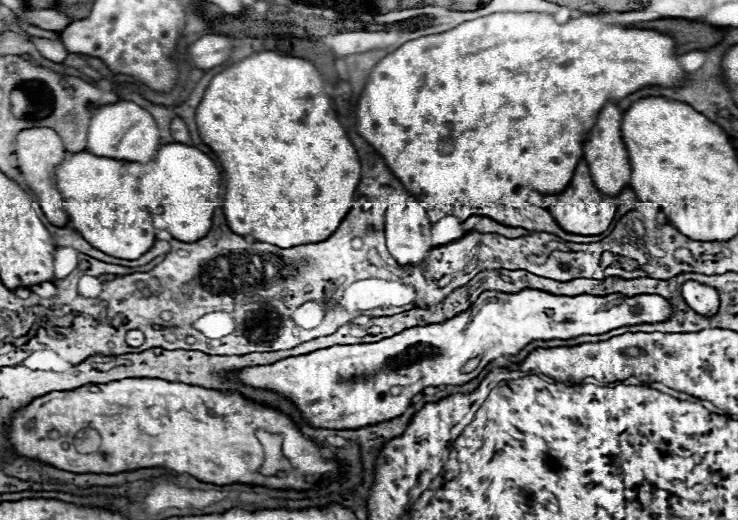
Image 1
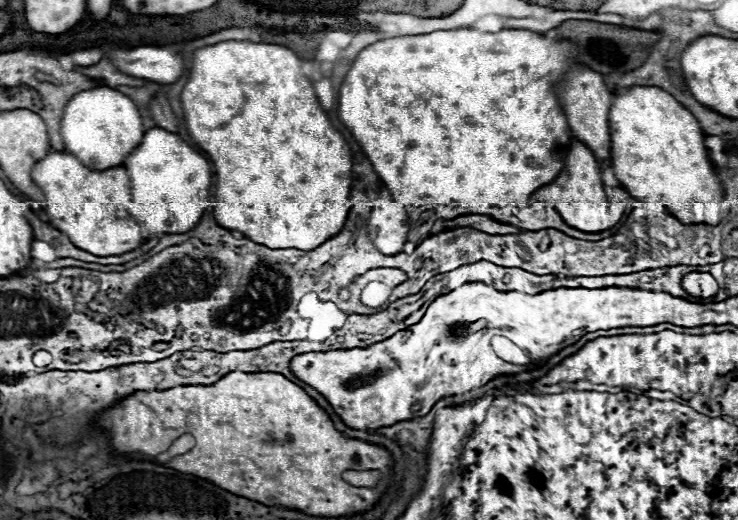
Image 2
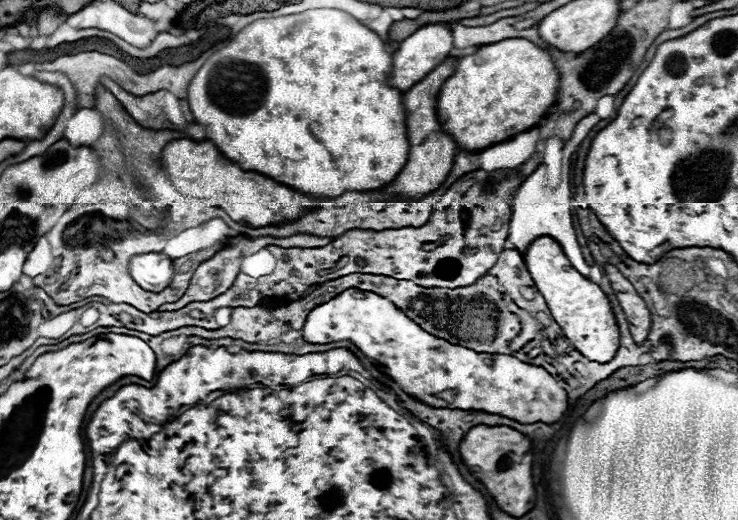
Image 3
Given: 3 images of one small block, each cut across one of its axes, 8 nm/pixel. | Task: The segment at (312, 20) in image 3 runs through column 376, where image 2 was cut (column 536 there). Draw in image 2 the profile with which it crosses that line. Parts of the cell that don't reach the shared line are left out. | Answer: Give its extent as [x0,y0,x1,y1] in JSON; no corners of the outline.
[338,28,578,208]

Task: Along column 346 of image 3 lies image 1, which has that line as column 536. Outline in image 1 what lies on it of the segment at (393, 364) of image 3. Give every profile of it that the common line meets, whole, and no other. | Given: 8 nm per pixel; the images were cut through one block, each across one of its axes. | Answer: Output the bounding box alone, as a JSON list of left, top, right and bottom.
[234,288,672,430]

